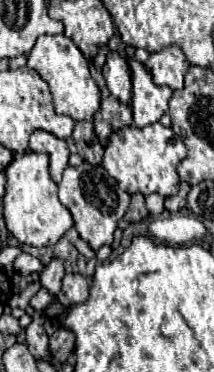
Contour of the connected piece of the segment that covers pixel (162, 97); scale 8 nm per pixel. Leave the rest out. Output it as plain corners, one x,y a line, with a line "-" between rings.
121,51
125,61
131,69
133,81
133,97
131,97
131,111
133,111
133,125
145,127
159,121
167,113
167,103
173,95
169,87
159,87
153,81
151,71
139,63
129,51

